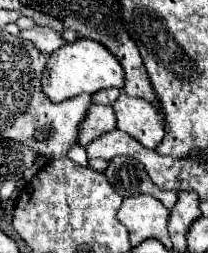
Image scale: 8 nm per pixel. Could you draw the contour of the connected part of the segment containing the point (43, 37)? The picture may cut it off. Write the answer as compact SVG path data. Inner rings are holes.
M34 26L30 30L22 30L20 38L32 42L44 54L50 54L50 52L58 50L60 46L64 46L64 40L60 38L60 34L56 34L50 28L42 28L42 26Z

